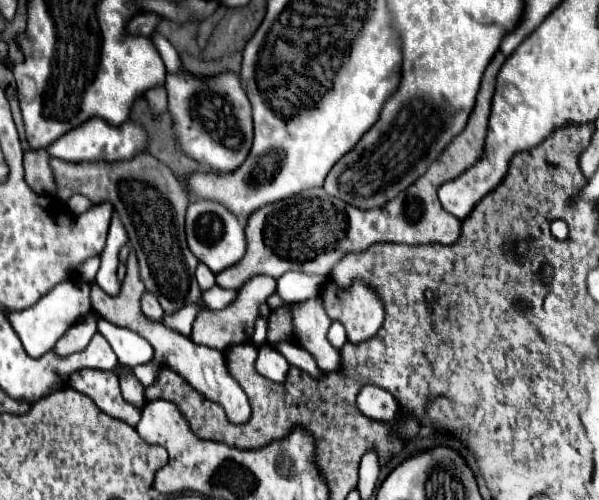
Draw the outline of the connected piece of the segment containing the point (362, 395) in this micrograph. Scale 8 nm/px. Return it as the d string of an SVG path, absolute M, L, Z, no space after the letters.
M371 384L365 385L357 396L357 406L359 410L373 420L379 422L389 422L397 416L397 400L387 392Z

